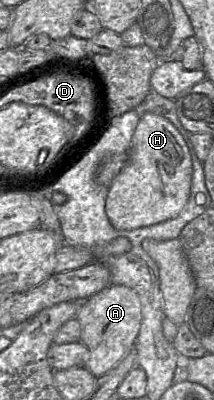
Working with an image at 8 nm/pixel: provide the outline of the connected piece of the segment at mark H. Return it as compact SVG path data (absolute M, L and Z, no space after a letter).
M142 113L132 136L128 159L108 189L105 212L116 230L133 230L176 217L191 191L193 166L189 148L168 119Z

